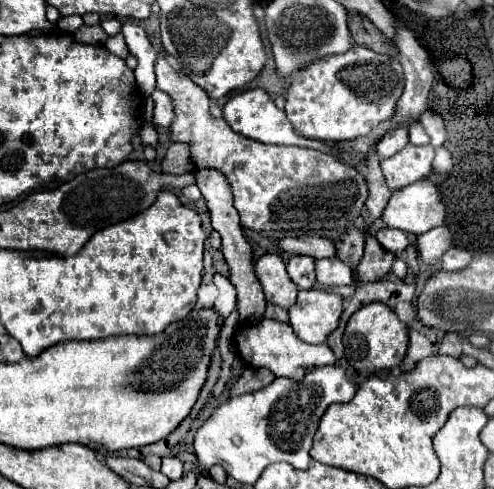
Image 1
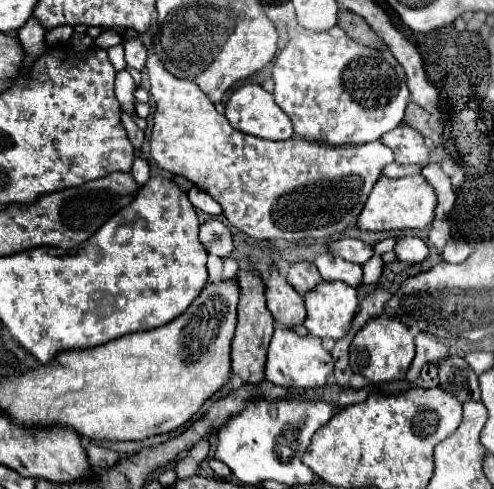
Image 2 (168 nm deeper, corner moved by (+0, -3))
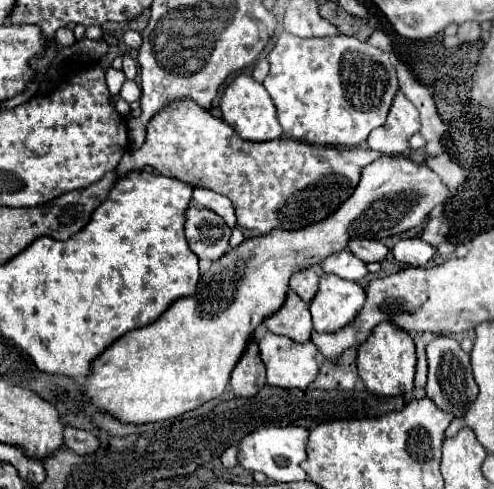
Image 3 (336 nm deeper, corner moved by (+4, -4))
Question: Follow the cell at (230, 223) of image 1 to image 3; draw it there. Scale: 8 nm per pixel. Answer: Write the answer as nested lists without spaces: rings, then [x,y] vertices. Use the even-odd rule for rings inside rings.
[[[251,340],[237,362],[237,366],[231,372],[229,380],[235,396],[251,398],[265,386],[265,368],[259,356],[259,346],[255,340]]]

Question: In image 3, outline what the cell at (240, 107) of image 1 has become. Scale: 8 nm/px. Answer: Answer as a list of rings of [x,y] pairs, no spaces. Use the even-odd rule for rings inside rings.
[[[239,74],[227,88],[221,98],[221,112],[223,120],[241,136],[251,142],[265,142],[265,140],[275,140],[283,134],[283,128],[277,120],[275,104],[271,102],[269,94],[265,92],[263,84],[253,80],[253,76]]]

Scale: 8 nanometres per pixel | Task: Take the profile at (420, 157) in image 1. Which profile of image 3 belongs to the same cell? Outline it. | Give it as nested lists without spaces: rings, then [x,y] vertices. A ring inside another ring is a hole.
[[[397,92],[385,126],[375,128],[369,134],[367,146],[375,144],[375,150],[385,154],[403,154],[409,150],[409,138],[417,134],[419,128],[421,122],[417,108],[413,108],[413,104],[409,104],[409,100]]]

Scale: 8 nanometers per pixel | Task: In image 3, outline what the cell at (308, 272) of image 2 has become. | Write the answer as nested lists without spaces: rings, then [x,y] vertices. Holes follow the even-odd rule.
[[[305,268],[301,272],[295,272],[291,276],[291,290],[299,294],[299,298],[303,302],[311,302],[313,296],[317,294],[317,284],[319,284],[319,276],[315,272],[315,268]]]

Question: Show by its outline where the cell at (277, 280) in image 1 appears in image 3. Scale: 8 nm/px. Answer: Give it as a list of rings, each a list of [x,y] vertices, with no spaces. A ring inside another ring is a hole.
[[[293,290],[287,292],[283,306],[265,320],[265,326],[273,334],[287,336],[295,342],[307,342],[313,330],[309,308]]]

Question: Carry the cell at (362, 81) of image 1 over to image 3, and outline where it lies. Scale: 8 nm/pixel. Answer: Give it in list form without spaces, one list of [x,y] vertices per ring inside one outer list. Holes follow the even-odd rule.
[[[283,32],[267,56],[271,70],[263,80],[287,136],[319,146],[359,146],[371,130],[385,124],[399,90],[389,54],[343,34],[297,38]]]

